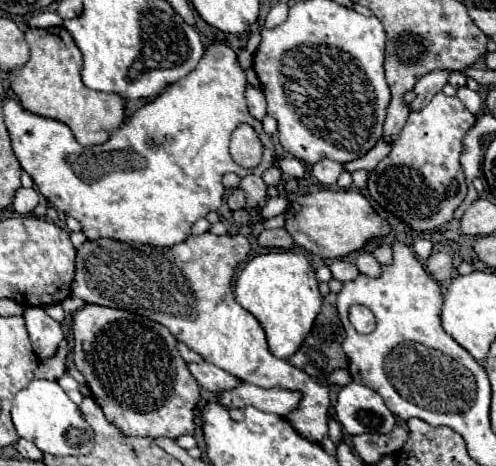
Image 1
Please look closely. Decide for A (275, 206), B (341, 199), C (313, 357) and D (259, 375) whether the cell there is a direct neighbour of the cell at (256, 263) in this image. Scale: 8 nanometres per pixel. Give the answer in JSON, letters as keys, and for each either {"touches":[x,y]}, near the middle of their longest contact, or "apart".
{"A":"apart","B":{"touches":[302,250]},"C":{"touches":[310,331]},"D":{"touches":[257,320]}}

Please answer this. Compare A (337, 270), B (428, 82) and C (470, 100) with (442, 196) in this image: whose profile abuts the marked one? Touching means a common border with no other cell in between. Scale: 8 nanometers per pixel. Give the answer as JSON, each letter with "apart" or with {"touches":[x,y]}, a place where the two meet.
{"A":"apart","B":{"touches":[428,103]},"C":{"touches":[465,106]}}

